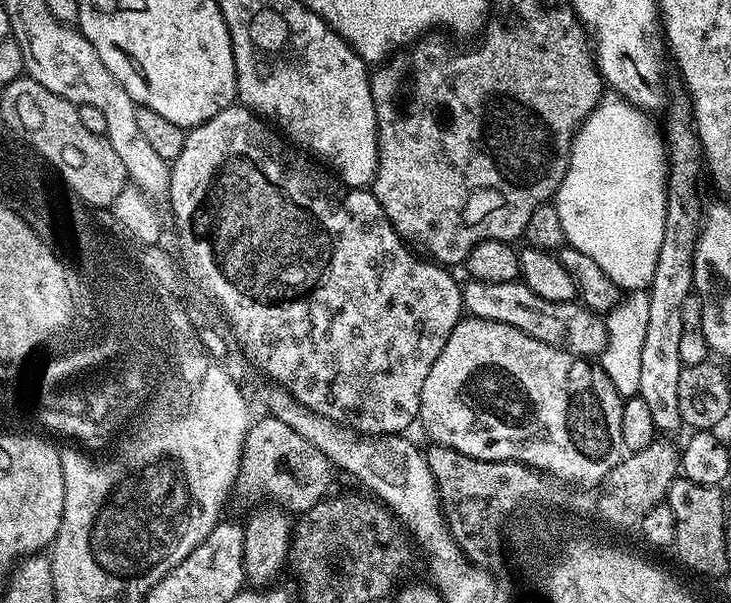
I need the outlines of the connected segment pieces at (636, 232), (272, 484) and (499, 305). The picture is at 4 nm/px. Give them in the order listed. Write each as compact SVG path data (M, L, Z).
M627 98L601 99L572 137L572 153L568 169L554 197L564 239L571 247L582 250L610 274L622 290L644 290L651 285L654 266L658 266L658 250L662 250L662 230L666 222L668 193L668 157L661 129L644 108Z
M264 414L253 419L244 435L244 445L240 455L240 469L234 481L234 492L244 500L256 504L259 500L273 500L281 504L288 514L302 514L329 495L328 475L334 472L322 450L306 450L306 438L294 434L286 422Z
M472 280L463 285L462 291L464 306L469 317L477 316L483 320L506 322L506 326L514 326L530 334L530 338L538 338L538 342L546 342L550 346L561 348L562 351L569 352L574 357L596 358L607 346L605 321L579 302L571 304L546 302L546 298L538 298L534 290L515 280L497 284L483 284Z

